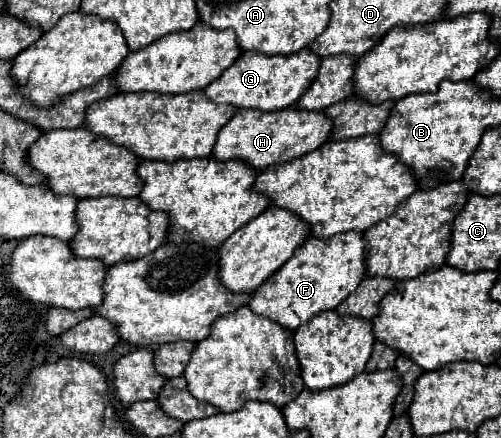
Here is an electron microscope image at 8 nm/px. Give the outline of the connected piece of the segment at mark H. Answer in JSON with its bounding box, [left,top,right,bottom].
[213,106,331,170]

